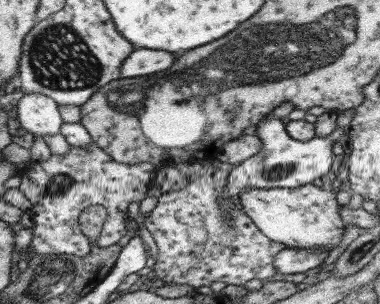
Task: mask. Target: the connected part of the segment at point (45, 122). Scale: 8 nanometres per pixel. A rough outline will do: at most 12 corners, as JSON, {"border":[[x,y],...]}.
{"border":[[23,93],[16,105],[20,127],[55,135],[63,122],[57,104]]}

